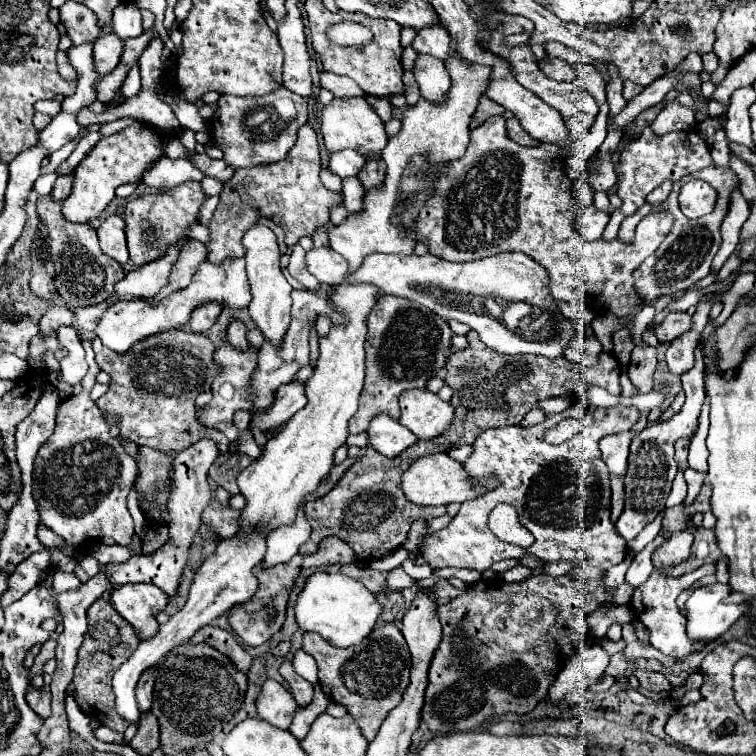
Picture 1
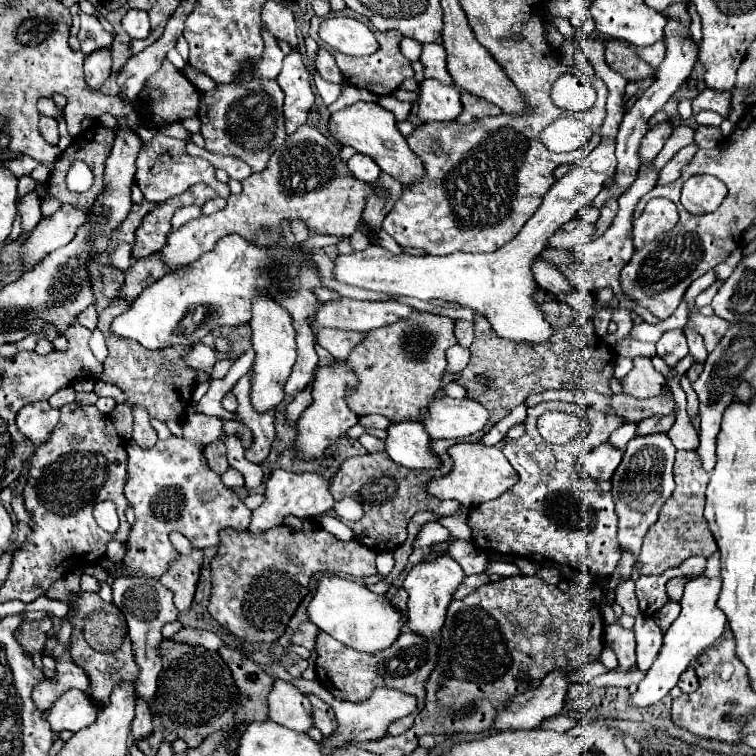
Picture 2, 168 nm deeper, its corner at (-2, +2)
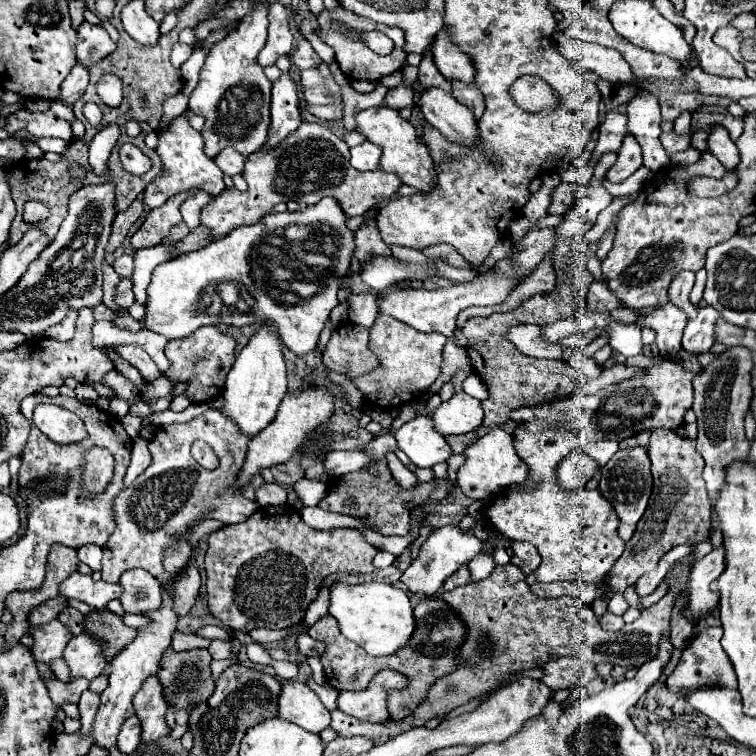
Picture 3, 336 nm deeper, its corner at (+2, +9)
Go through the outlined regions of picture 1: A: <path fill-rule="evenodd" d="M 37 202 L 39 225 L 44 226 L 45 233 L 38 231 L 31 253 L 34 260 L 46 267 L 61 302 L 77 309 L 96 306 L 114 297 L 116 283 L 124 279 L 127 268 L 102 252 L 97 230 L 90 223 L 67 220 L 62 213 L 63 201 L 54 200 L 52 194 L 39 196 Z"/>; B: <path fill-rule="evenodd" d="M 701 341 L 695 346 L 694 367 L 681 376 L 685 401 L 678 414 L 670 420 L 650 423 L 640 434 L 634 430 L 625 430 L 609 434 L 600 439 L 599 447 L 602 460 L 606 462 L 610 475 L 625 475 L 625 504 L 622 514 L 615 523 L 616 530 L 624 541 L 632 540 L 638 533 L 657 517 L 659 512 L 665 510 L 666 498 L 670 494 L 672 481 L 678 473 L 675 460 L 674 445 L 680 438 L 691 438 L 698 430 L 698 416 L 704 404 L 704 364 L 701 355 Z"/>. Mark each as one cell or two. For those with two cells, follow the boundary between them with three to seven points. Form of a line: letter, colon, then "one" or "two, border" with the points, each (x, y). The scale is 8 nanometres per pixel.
A: one
B: two, border (636, 435), (629, 445), (629, 456), (625, 474)

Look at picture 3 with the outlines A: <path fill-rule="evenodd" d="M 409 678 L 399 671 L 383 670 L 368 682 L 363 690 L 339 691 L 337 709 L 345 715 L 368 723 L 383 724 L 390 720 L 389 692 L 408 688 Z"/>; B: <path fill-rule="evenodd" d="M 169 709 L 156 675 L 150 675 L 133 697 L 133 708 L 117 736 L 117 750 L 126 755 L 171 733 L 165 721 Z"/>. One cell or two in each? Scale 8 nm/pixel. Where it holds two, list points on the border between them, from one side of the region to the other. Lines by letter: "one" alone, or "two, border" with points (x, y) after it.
A: one
B: two, border (132, 711), (139, 718), (139, 725), (141, 727), (140, 742), (142, 744)

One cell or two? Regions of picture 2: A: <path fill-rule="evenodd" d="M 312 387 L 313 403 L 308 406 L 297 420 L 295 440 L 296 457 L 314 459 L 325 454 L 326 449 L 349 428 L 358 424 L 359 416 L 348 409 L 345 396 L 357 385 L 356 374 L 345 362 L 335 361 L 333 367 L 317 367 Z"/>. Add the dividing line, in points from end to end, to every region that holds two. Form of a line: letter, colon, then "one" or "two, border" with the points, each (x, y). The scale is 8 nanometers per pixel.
A: one

